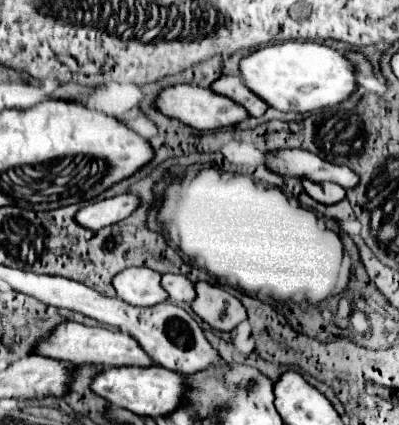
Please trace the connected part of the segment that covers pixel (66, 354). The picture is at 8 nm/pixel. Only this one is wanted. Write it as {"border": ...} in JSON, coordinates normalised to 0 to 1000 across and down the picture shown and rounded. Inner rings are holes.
{"border":[[[153,758],[138,767],[118,795],[93,800],[83,833],[118,838],[138,847],[188,852],[188,856],[253,856],[253,861],[373,861],[383,847],[353,824],[343,805],[313,781],[273,776],[273,772],[218,772],[193,758]]]}

